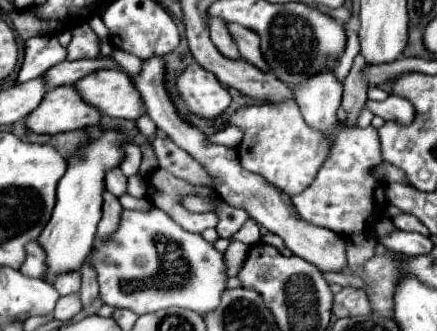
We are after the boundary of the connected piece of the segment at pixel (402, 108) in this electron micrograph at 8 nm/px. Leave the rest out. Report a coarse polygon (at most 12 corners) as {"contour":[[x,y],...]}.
{"contour":[[390,94],[382,102],[366,100],[374,116],[410,124],[414,106]]}

